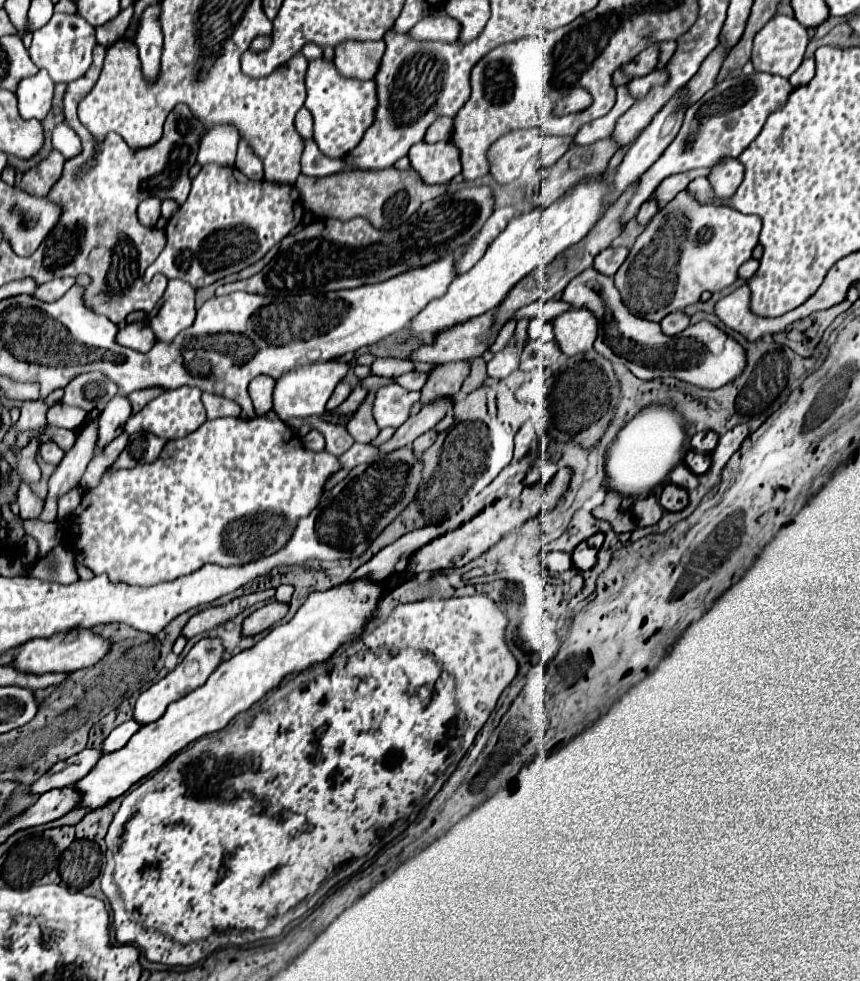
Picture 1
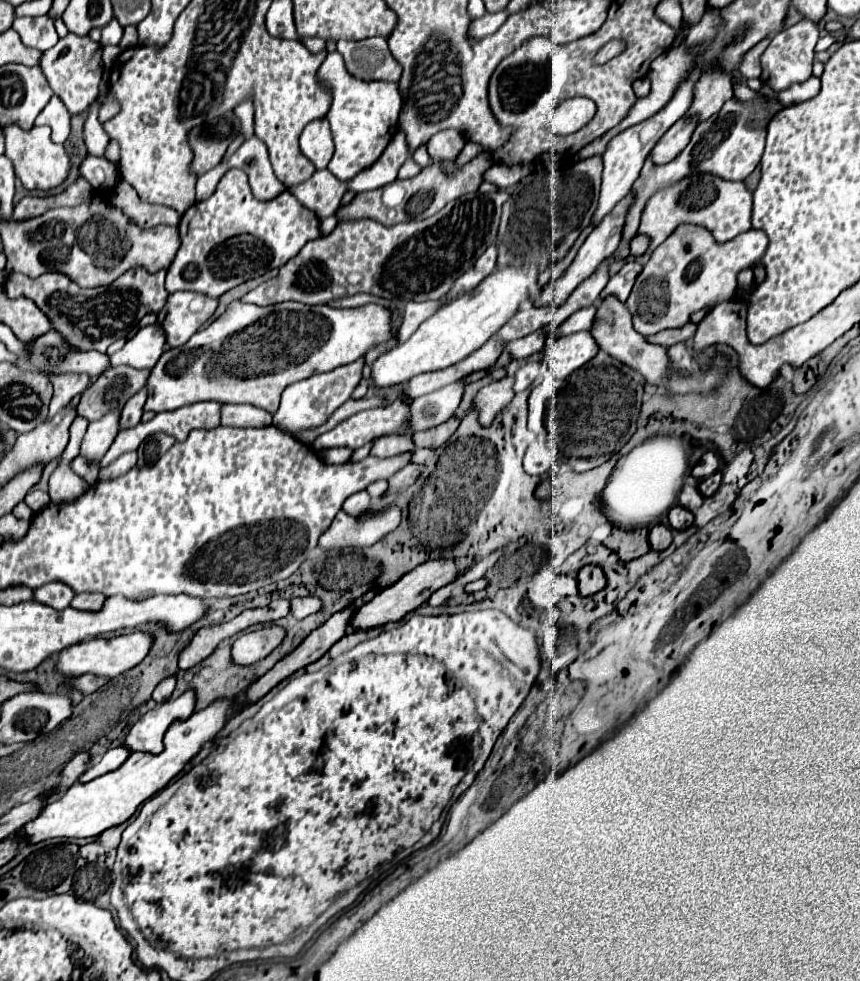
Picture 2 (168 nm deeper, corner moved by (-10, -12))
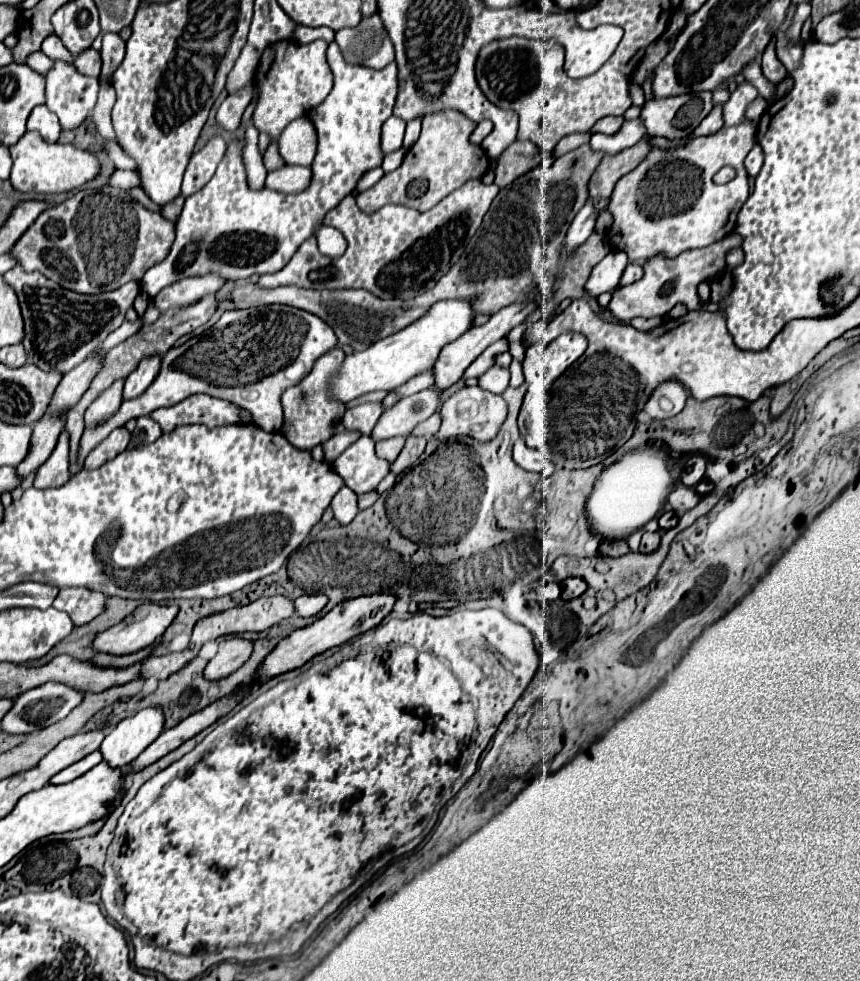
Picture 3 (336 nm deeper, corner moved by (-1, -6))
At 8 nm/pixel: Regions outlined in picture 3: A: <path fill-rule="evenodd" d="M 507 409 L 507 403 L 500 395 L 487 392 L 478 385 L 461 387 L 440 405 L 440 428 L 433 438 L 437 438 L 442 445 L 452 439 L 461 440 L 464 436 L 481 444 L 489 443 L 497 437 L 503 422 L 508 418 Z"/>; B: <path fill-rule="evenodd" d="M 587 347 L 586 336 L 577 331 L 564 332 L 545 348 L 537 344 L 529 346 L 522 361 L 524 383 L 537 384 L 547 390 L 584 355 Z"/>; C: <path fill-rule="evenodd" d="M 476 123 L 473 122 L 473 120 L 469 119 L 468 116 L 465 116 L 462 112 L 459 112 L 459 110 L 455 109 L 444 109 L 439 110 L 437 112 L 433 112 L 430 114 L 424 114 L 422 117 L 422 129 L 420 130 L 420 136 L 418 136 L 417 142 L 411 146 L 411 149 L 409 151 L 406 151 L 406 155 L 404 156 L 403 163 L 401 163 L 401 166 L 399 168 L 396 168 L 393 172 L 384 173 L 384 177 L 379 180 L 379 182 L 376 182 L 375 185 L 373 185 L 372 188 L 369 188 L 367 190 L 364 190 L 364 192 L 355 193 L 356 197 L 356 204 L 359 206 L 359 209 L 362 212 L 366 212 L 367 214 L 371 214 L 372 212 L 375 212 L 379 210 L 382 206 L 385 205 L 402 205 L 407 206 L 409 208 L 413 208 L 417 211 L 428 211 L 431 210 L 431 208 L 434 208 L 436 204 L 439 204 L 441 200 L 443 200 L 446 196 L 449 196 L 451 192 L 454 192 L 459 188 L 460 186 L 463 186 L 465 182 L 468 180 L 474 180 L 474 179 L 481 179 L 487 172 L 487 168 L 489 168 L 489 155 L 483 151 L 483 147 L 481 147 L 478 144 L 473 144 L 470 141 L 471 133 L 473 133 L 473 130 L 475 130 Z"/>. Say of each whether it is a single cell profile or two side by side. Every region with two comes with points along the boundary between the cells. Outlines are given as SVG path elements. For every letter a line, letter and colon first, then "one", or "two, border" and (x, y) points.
A: one
B: one
C: one

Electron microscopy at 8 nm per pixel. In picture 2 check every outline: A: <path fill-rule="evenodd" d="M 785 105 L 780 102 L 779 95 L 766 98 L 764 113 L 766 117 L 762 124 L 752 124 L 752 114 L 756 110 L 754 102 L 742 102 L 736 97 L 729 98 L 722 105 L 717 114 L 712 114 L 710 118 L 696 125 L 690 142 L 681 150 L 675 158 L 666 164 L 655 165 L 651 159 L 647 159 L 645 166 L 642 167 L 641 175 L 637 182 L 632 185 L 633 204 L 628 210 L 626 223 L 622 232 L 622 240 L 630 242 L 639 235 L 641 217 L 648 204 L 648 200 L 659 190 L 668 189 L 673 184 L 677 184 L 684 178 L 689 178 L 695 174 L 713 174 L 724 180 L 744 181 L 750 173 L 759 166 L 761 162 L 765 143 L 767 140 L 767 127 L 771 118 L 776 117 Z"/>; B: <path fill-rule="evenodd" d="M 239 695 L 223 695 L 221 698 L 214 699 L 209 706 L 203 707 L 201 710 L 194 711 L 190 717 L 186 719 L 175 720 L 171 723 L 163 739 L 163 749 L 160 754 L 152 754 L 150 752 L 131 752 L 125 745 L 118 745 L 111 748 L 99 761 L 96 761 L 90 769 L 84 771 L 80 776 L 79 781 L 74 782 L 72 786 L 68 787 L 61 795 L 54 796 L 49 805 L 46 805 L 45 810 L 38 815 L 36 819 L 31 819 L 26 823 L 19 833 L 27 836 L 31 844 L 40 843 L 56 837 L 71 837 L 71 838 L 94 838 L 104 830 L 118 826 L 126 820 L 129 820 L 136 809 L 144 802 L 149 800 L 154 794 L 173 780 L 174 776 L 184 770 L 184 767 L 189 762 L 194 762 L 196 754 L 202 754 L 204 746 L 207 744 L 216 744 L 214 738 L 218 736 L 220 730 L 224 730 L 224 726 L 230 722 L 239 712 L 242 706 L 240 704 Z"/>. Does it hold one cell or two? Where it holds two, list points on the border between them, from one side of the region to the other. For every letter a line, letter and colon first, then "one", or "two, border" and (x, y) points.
A: one
B: two, border (131, 752), (115, 769), (88, 781), (78, 781)

